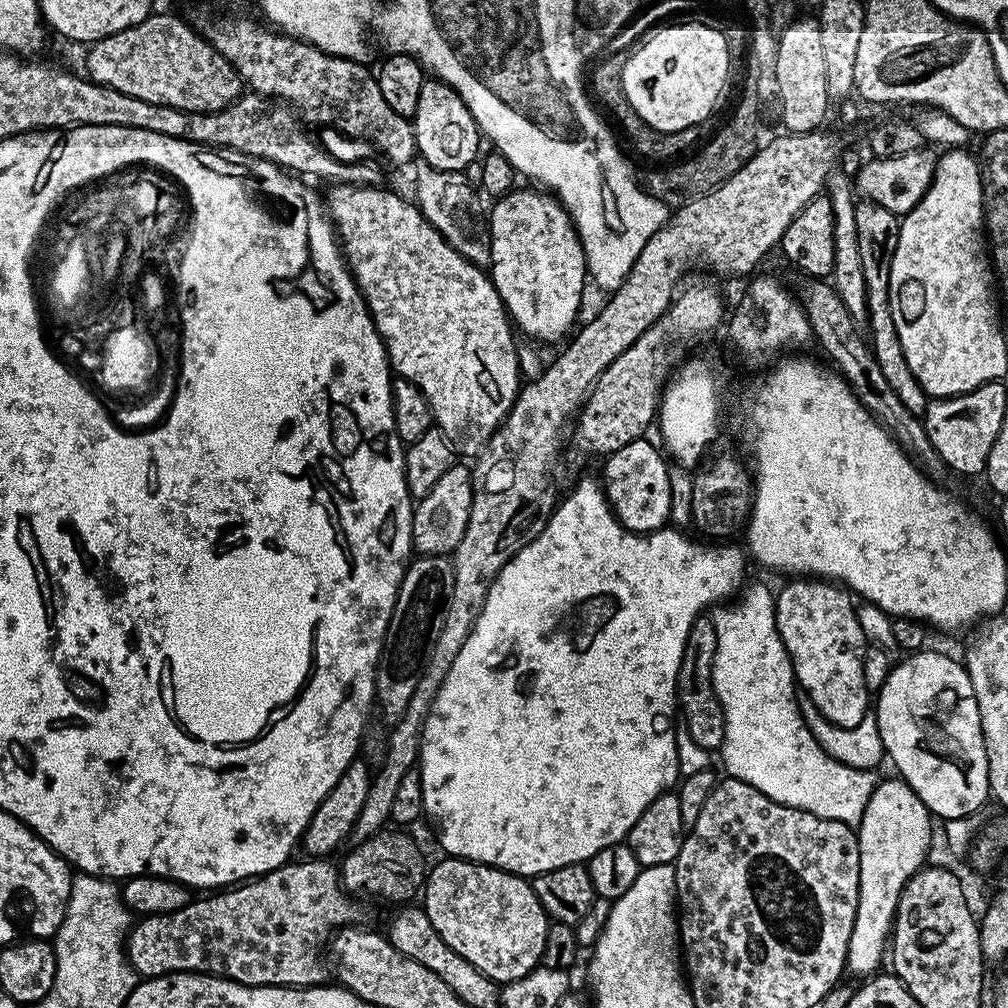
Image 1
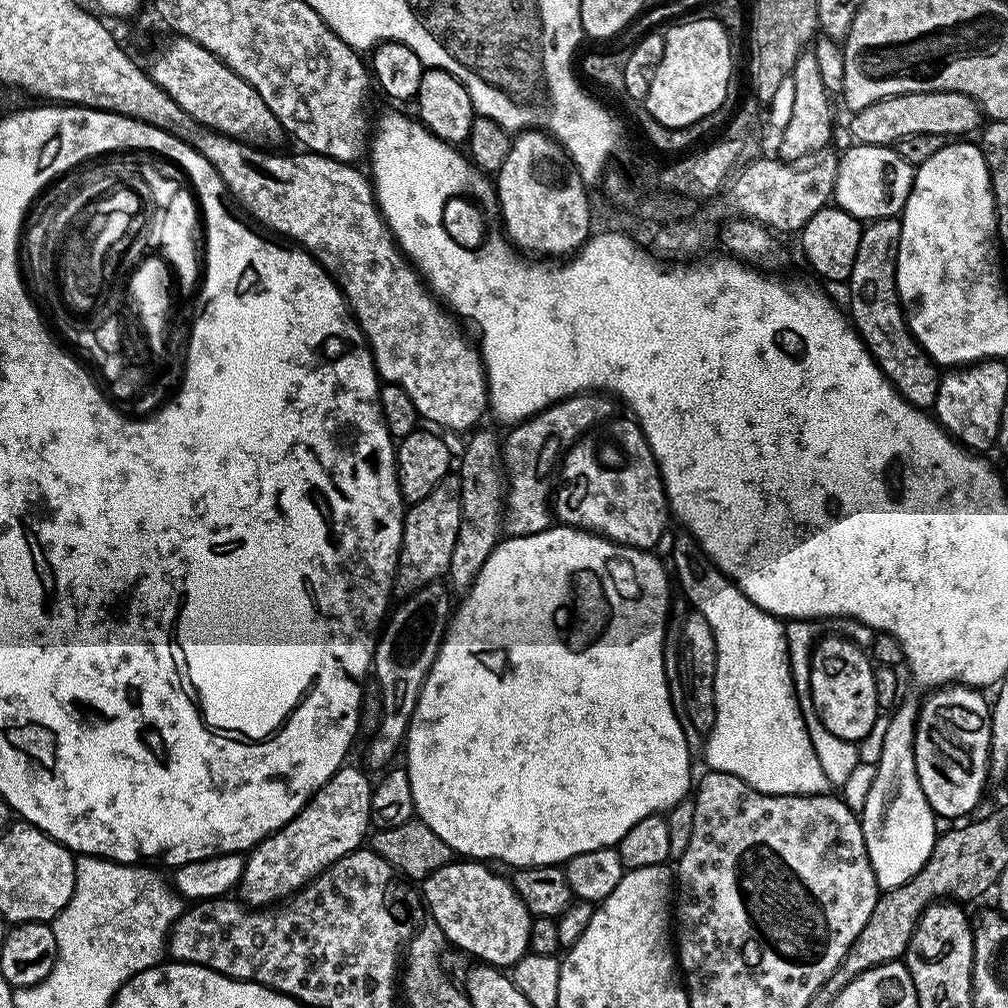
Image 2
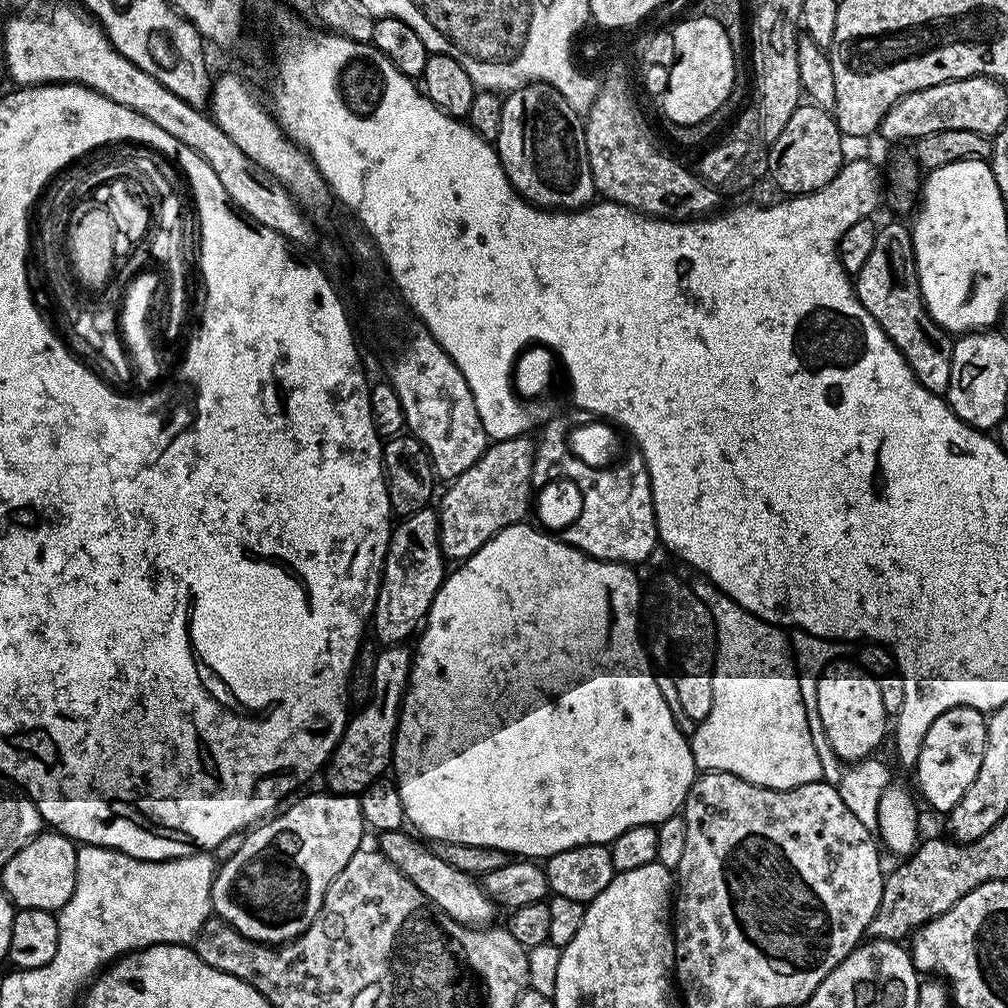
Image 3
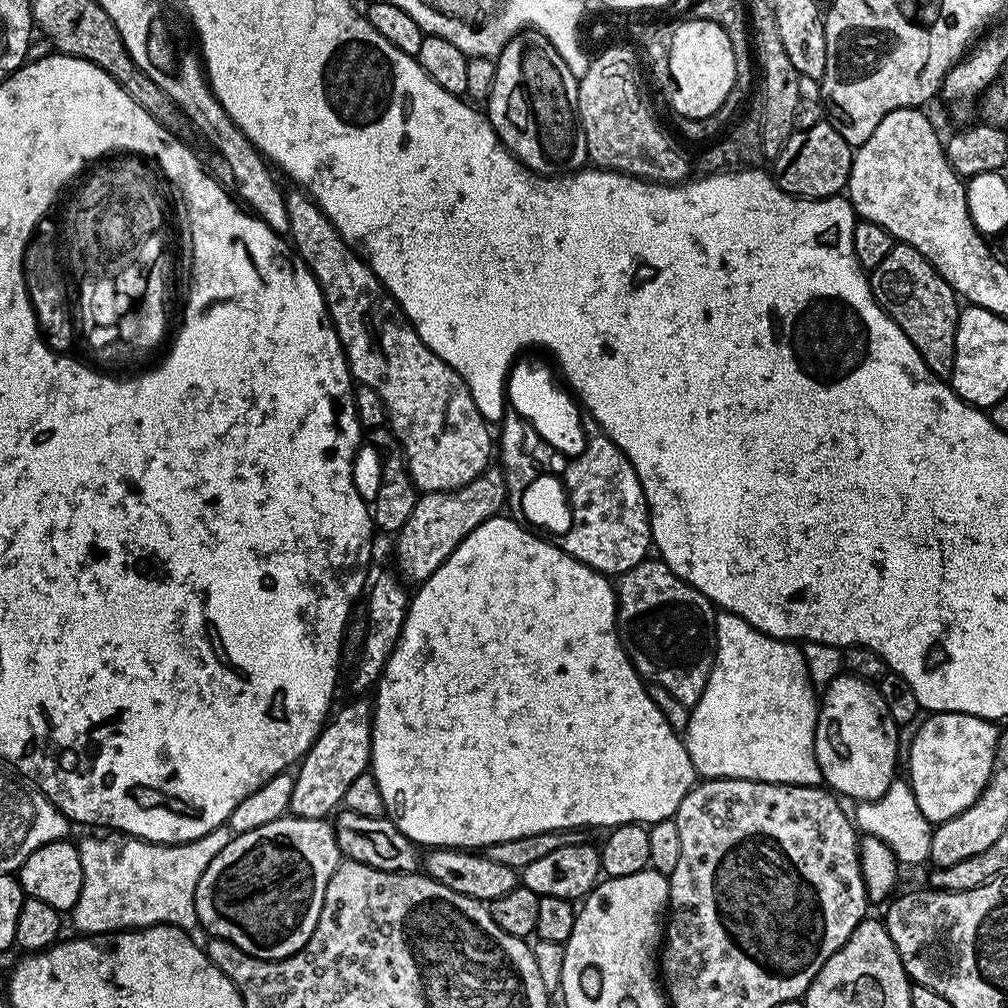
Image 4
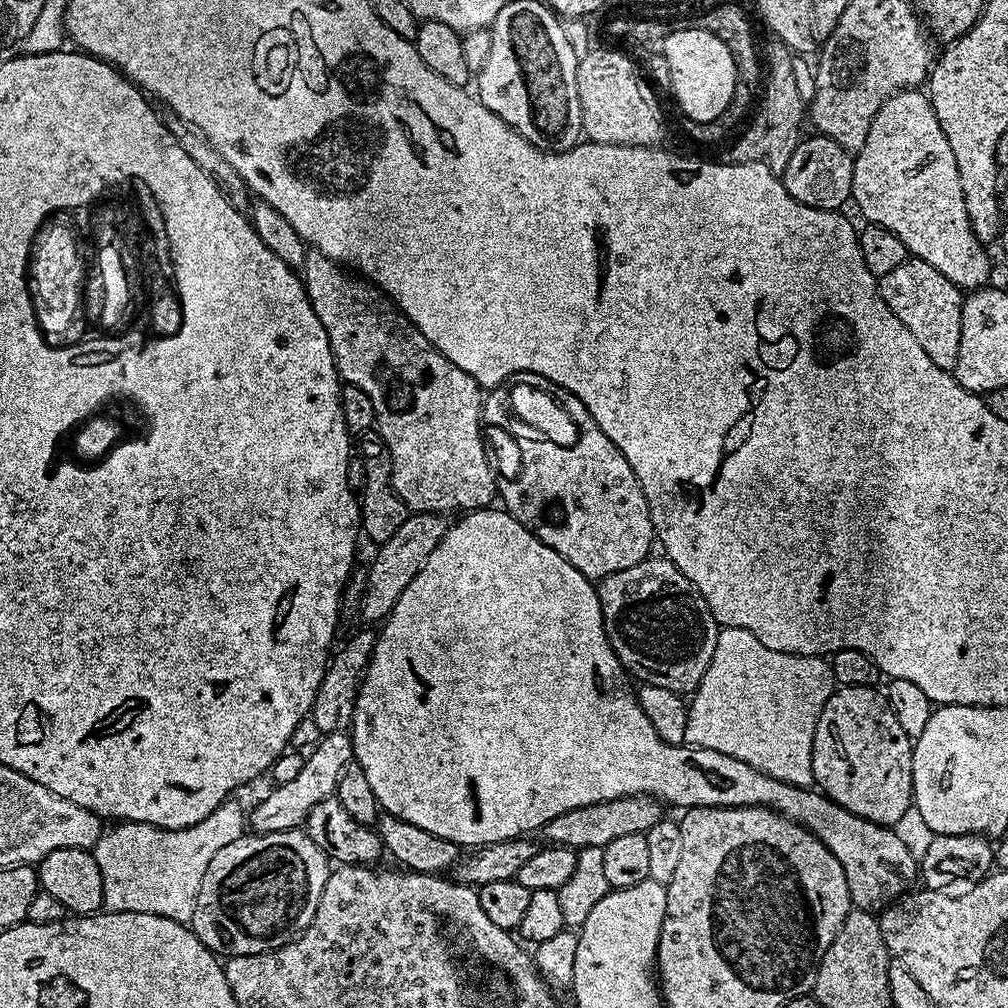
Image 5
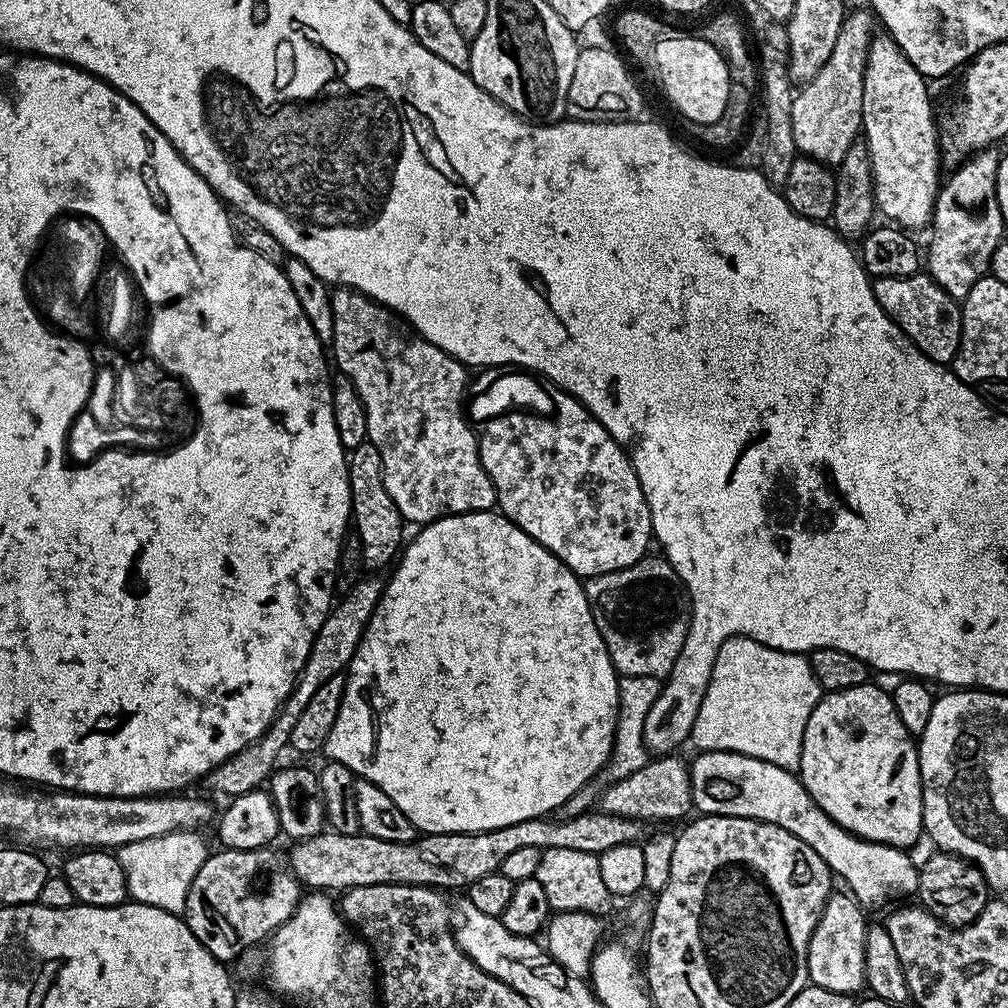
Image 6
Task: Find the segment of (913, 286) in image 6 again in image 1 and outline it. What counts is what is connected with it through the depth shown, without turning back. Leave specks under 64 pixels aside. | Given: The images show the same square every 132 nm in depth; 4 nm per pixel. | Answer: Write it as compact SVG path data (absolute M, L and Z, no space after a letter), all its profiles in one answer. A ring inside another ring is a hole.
M861 199L856 206L858 222L858 246L862 250L862 270L866 274L868 287L868 320L884 320L884 348L876 348L874 355L880 363L887 382L893 387L895 394L902 400L906 409L916 417L923 417L928 409L930 398L922 390L918 378L910 374L910 366L906 366L906 358L902 354L902 342L898 342L898 330L894 330L894 318L890 310L890 266L894 262L894 250L898 250L898 234L901 217L886 210L886 206L876 204L872 200Z

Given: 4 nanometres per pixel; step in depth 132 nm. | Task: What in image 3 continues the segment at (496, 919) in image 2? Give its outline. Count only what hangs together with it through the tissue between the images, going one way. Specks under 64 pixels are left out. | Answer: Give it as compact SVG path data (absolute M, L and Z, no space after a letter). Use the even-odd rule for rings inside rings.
M407 831L381 832L379 833L378 851L382 853L391 864L398 866L426 898L432 900L434 906L438 906L450 918L469 926L488 926L498 913L497 905L493 904L492 899L484 893L483 887L473 877L462 874L462 870L454 870L450 862L442 862L438 854L434 854L431 847L425 846L415 835L407 836Z

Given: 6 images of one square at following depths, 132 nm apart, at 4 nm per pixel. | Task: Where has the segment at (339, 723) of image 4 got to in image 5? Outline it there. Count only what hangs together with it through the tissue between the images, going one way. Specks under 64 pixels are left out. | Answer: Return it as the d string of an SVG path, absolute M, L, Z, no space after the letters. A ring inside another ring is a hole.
M347 731L329 732L323 737L324 740L312 753L308 752L302 770L299 771L296 778L291 779L285 784L276 784L273 792L268 792L253 808L247 813L246 820L250 825L253 833L258 832L285 832L291 828L300 828L305 823L310 814L310 810L314 810L314 806L318 806L318 802L322 802L327 796L335 793L338 786L338 778L342 774L342 770L347 764L353 763L352 754L352 737Z

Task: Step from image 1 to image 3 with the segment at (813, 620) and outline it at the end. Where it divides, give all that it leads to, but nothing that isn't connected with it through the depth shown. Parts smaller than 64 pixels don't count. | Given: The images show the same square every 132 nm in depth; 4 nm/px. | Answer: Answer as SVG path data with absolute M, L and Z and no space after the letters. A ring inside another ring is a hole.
M848 662L828 663L817 678L818 714L821 715L826 738L838 758L843 762L857 762L867 760L876 752L875 748L884 740L884 731L887 728L889 731L890 717L886 714L886 706L882 706L882 693L878 690L879 679L864 672L855 663L844 663Z

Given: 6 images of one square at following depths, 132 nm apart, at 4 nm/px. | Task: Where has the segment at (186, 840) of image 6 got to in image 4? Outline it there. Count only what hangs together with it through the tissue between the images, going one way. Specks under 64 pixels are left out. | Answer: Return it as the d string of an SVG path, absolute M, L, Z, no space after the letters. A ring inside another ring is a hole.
M228 826L210 830L202 838L185 844L151 844L149 840L137 840L123 834L96 834L79 841L82 862L82 894L70 909L72 924L80 934L98 936L106 932L123 932L149 928L155 924L173 924L176 928L192 930L197 927L196 883L210 866L212 859L232 840L234 833Z

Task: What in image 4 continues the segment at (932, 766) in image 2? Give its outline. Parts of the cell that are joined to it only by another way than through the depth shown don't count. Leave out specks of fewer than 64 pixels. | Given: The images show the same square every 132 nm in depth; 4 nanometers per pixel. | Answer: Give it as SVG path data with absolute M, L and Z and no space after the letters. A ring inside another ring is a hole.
M933 712L927 718L929 720L924 725L921 723L915 729L917 732L912 745L909 748L907 745L908 775L906 776L910 781L914 798L917 799L919 810L922 810L922 814L930 824L935 826L962 814L962 810L966 810L980 797L996 768L1002 732L996 729L999 727L993 721L983 720L965 712Z

